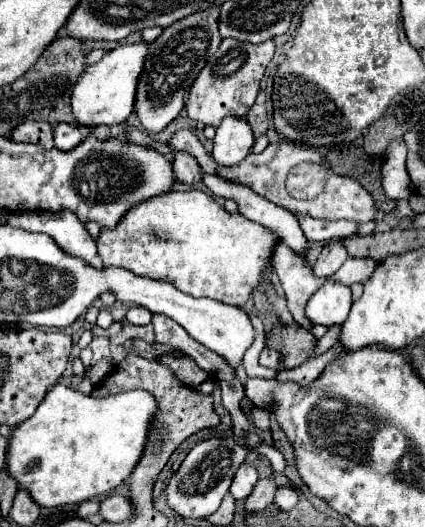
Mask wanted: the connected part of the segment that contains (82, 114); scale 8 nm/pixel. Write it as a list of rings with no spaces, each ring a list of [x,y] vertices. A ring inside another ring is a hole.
[[[147,43],[121,45],[105,53],[103,59],[89,65],[73,85],[71,109],[73,117],[81,127],[99,127],[99,125],[121,125],[133,113],[135,103],[135,81],[143,69],[147,53]]]

